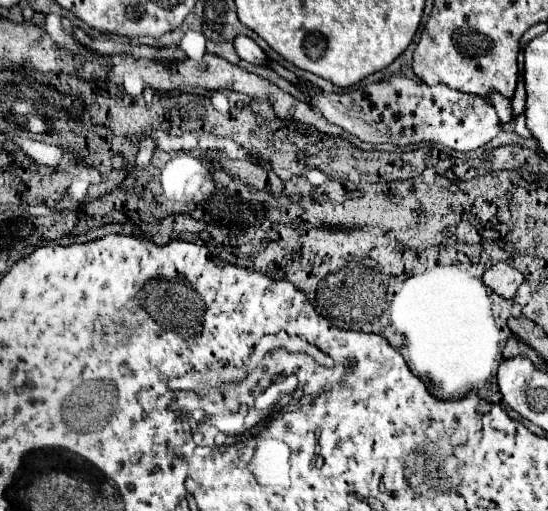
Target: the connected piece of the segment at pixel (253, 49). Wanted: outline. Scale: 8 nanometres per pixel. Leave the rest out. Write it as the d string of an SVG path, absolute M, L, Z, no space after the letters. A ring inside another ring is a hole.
M235 36L233 38L233 48L239 54L241 60L249 62L249 64L265 64L265 52L249 38L249 36Z

